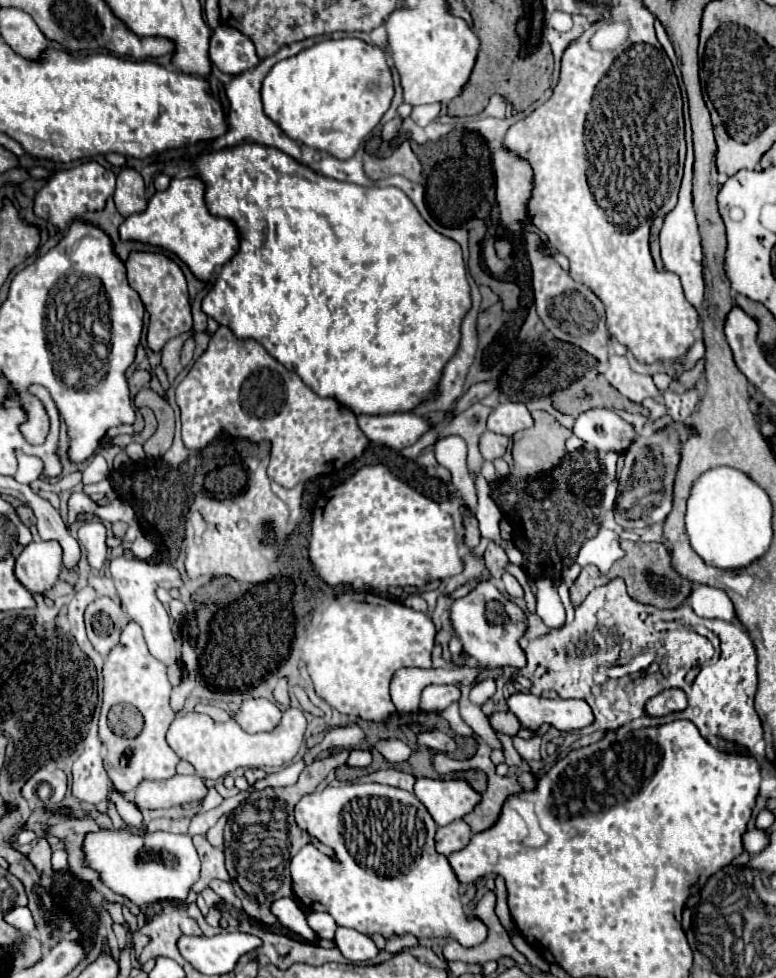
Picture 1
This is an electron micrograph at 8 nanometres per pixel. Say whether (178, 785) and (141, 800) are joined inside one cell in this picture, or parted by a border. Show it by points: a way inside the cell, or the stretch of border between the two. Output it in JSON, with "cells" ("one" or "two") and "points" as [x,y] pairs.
{"cells":"one","points":[[160,795]]}

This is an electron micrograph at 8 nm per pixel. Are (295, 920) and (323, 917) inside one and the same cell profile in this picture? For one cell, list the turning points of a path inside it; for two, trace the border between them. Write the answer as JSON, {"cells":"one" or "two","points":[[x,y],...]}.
{"cells":"two","points":[[307,910],[307,924],[311,927],[311,930],[315,932],[317,938],[320,938],[321,940],[334,941]]}

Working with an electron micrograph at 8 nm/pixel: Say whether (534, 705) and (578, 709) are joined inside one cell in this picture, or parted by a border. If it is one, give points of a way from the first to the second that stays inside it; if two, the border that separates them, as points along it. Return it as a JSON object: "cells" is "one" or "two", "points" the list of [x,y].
{"cells":"one","points":[[575,707]]}

